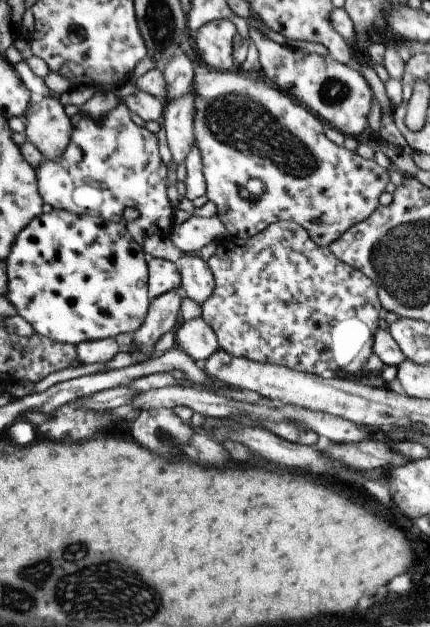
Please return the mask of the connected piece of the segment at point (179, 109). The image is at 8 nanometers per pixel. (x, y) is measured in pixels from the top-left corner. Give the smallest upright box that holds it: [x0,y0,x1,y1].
[161,91,195,164]

